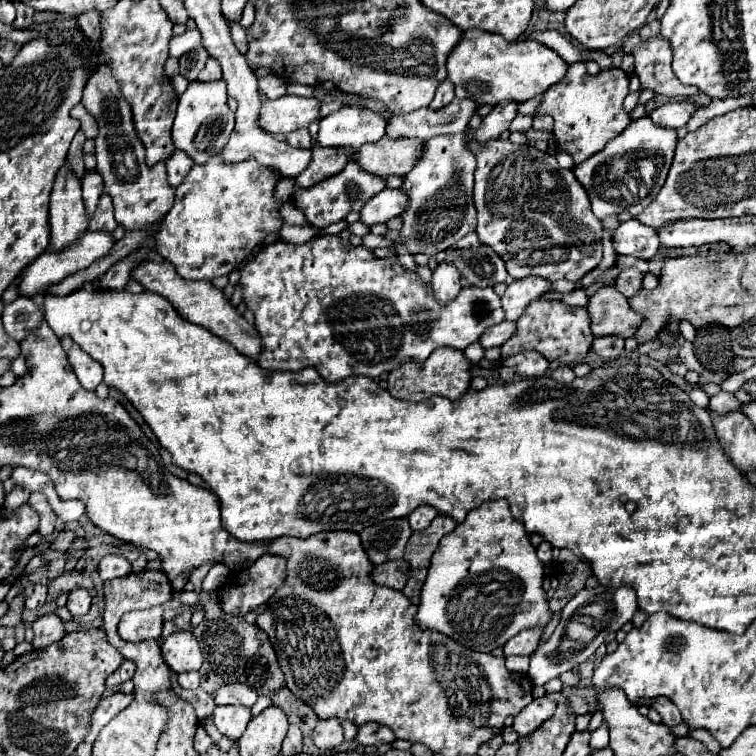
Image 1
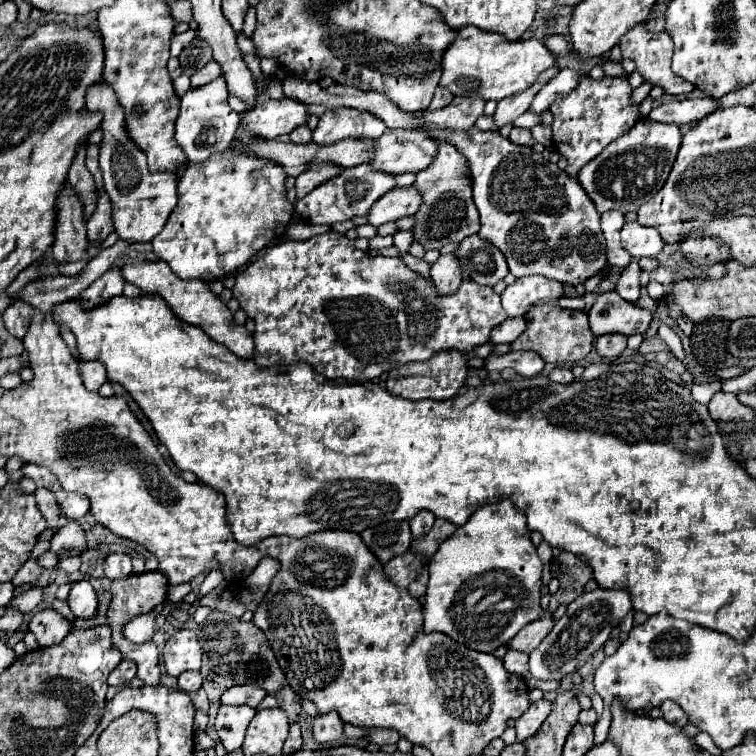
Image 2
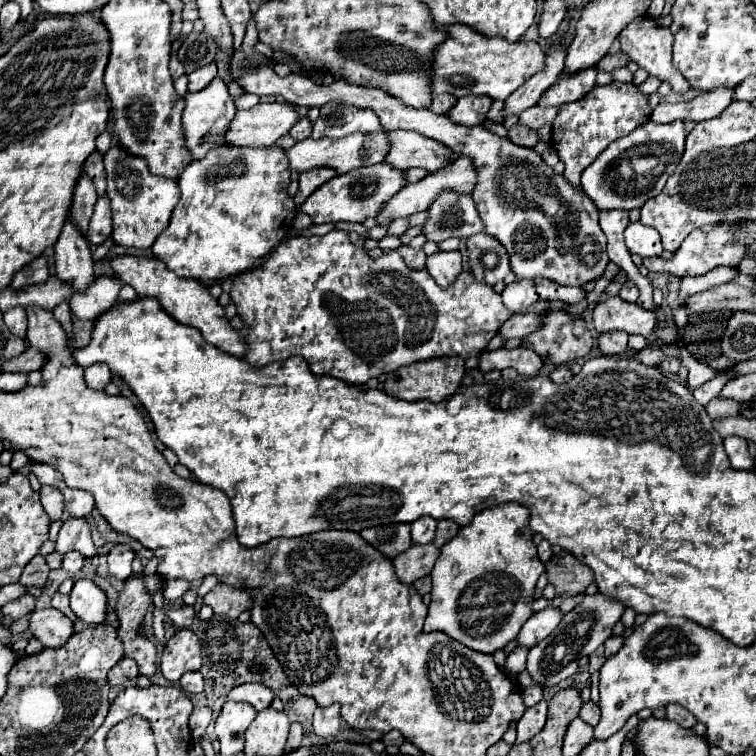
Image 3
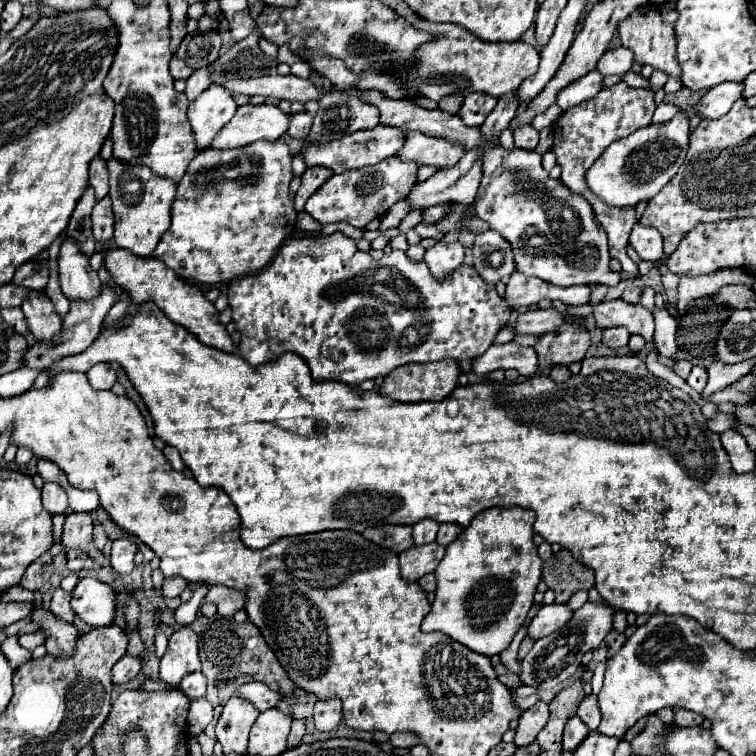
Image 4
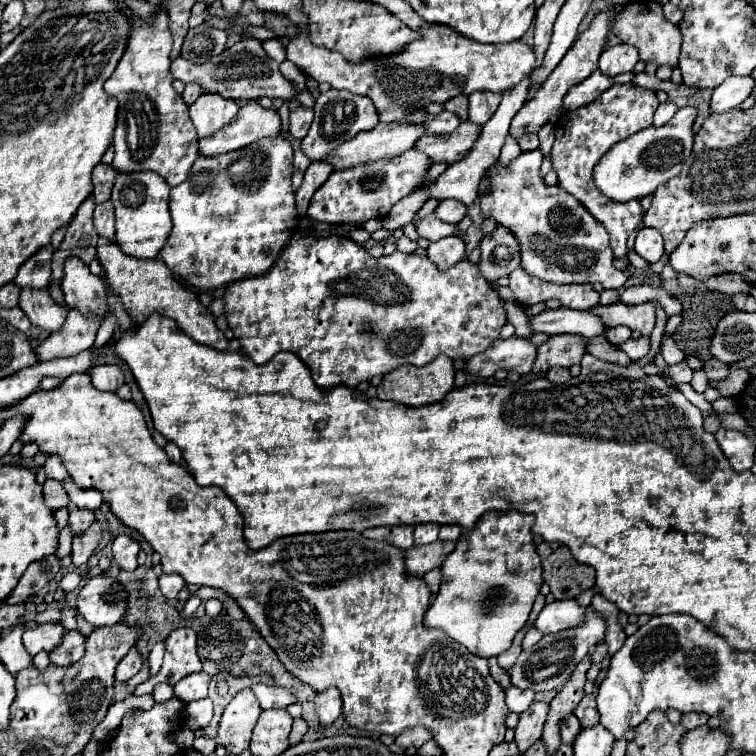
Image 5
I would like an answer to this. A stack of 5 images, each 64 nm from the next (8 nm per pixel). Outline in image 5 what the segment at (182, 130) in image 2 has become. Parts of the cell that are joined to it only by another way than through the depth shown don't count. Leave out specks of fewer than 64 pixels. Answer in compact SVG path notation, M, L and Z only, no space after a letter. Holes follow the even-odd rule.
M202 94L190 106L190 118L196 126L198 138L210 136L228 124L236 116L238 108L238 102L232 98L224 98L220 94Z

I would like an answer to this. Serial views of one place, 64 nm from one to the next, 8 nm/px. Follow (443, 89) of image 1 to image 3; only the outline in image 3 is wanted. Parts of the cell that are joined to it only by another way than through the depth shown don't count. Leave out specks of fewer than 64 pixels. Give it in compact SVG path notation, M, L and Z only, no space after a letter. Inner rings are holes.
M440 94L440 96L434 96L434 100L432 100L432 106L430 106L430 110L434 110L434 112L448 112L450 110L450 106L454 106L456 104L456 96L450 96L450 94Z

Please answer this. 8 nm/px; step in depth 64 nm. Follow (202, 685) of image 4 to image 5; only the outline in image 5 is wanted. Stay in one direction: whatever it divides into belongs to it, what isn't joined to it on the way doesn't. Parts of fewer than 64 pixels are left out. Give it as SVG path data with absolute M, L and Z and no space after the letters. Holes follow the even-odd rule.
M194 672L186 678L182 678L174 686L174 696L182 702L192 702L208 696L208 674L206 672Z

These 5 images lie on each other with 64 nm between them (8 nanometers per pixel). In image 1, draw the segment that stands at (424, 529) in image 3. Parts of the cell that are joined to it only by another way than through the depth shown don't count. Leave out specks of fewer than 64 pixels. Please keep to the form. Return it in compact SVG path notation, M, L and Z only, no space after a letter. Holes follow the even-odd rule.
M418 506L410 516L408 516L408 522L410 522L410 528L414 532L420 532L424 530L426 526L430 526L430 522L436 518L438 510L430 508L430 506Z

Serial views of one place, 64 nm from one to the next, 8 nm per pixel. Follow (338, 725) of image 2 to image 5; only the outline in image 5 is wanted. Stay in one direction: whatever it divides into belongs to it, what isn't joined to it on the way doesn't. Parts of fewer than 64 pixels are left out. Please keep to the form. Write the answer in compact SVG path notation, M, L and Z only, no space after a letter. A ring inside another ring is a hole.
M328 688L324 692L316 692L316 716L322 728L334 724L342 714L342 698L336 688Z

